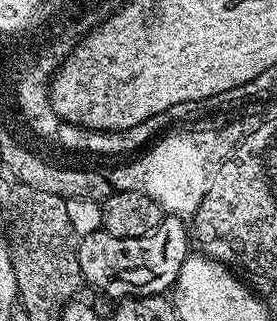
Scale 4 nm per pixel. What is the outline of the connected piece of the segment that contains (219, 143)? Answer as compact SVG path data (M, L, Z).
M177 127L172 131L166 132L164 136L158 136L144 150L146 151L142 157L137 157L134 161L129 161L126 165L117 165L113 170L108 170L107 176L110 187L118 193L138 193L139 195L147 195L148 199L154 200L161 210L166 214L182 219L192 218L197 212L197 208L203 203L203 199L207 195L207 191L213 185L213 181L217 178L217 172L221 170L221 166L230 160L227 153L229 149L229 133L225 133L225 137L217 137L215 127L207 127L207 129L197 129L201 127Z

